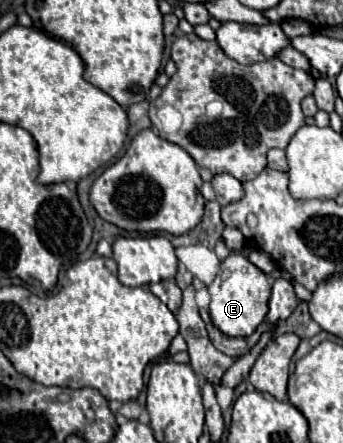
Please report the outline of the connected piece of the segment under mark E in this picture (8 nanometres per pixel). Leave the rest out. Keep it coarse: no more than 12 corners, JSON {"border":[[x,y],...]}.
{"border":[[232,252],[208,286],[212,324],[250,336],[266,318],[268,276]]}

